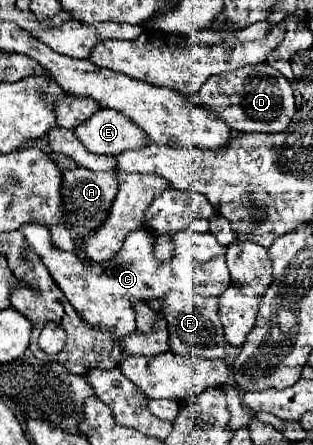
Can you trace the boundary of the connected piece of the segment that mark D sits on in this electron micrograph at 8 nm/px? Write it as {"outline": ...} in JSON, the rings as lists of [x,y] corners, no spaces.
{"outline":[[[267,62],[211,76],[211,80],[203,84],[199,94],[189,98],[189,102],[211,110],[235,132],[285,132],[295,114],[295,98],[291,84],[285,76],[281,76],[279,70],[275,70]]]}

